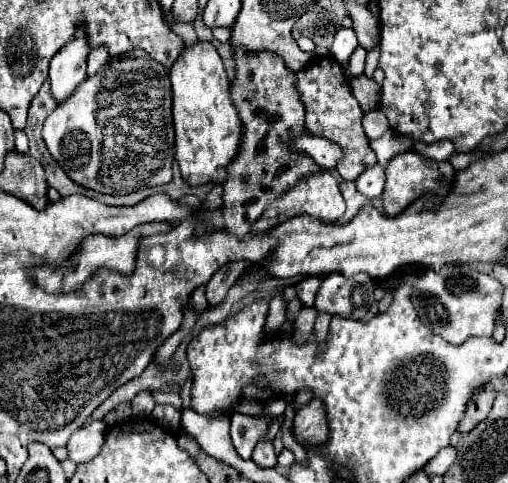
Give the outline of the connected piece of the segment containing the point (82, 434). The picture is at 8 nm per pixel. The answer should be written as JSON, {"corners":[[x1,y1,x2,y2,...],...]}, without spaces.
{"corners":[[101,420,81,426,77,432,71,434,71,438,67,442,69,458,75,464,93,460,93,456,97,456,101,452,101,444,105,442,105,432,107,432,107,426]]}

